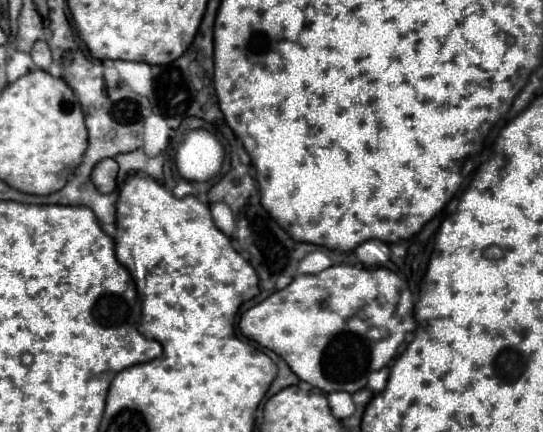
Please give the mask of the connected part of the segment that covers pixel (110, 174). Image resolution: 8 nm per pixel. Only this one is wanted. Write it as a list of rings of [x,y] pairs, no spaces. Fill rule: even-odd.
[[[102,159],[92,171],[92,183],[102,193],[112,193],[116,189],[118,179],[118,163],[114,159]]]

